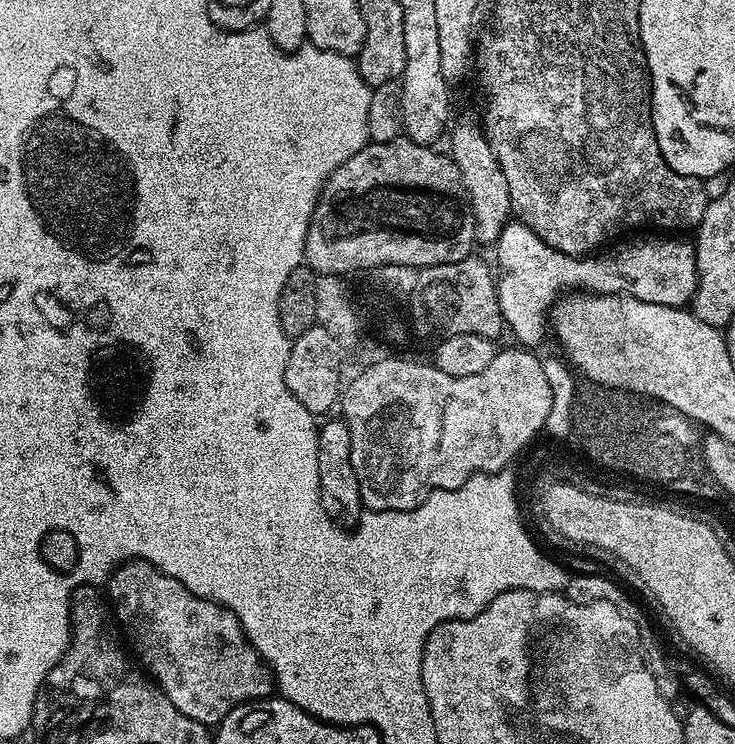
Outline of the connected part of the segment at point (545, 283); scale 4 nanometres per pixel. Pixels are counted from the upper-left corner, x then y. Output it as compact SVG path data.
M509 222L507 225L505 225L504 229L502 230L502 234L496 239L495 245L494 245L494 251L496 251L496 264L495 267L498 269L498 275L496 276L496 297L498 298L498 306L500 307L500 312L504 316L504 323L506 325L507 331L510 333L513 332L514 335L516 335L516 340L518 343L517 345L520 346L536 346L532 344L536 344L539 342L540 339L544 336L544 327L547 329L550 324L550 313L556 303L557 300L561 299L565 294L571 293L573 290L583 290L586 292L597 292L598 295L602 294L620 294L621 296L633 296L634 298L638 298L642 302L654 302L658 306L674 306L675 308L682 308L685 307L691 301L693 294L696 292L696 286L698 283L698 277L696 274L696 245L693 243L691 239L688 240L680 240L684 238L677 238L675 235L672 234L652 234L649 235L652 236L649 238L649 240L628 240L625 242L625 244L617 243L615 246L617 248L609 247L607 250L601 250L591 256L571 256L570 254L562 254L558 250L554 250L554 246L546 246L546 242L542 242L542 238L538 238L538 234L534 234L534 230L530 230L530 226L526 226L525 224L519 223L519 222Z

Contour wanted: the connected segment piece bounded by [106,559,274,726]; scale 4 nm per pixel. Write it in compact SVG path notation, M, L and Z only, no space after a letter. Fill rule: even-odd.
M130 560L126 564L121 564L106 581L106 596L110 601L112 611L115 613L119 626L126 637L127 643L130 645L131 651L134 653L135 659L146 669L148 676L155 681L157 687L166 694L166 698L170 700L186 717L192 718L195 722L204 723L207 726L215 726L219 724L222 718L226 718L226 714L230 714L230 710L234 710L234 706L244 704L248 700L263 700L265 696L271 696L274 692L274 673L263 660L260 659L260 653L253 648L252 643L244 636L244 626L240 619L231 612L229 608L222 604L216 604L213 600L203 600L201 596L195 596L187 586L182 582L178 582L172 576L168 576L162 569L147 564L145 560Z

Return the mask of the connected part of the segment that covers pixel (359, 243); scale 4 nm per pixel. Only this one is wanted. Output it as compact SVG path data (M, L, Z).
M401 138L377 144L369 142L358 154L346 158L338 170L328 175L316 200L303 249L307 267L324 278L348 278L351 272L364 272L367 268L377 270L392 263L433 268L469 256L472 244L477 243L472 202L451 155L444 153L443 156L436 150L427 144Z

